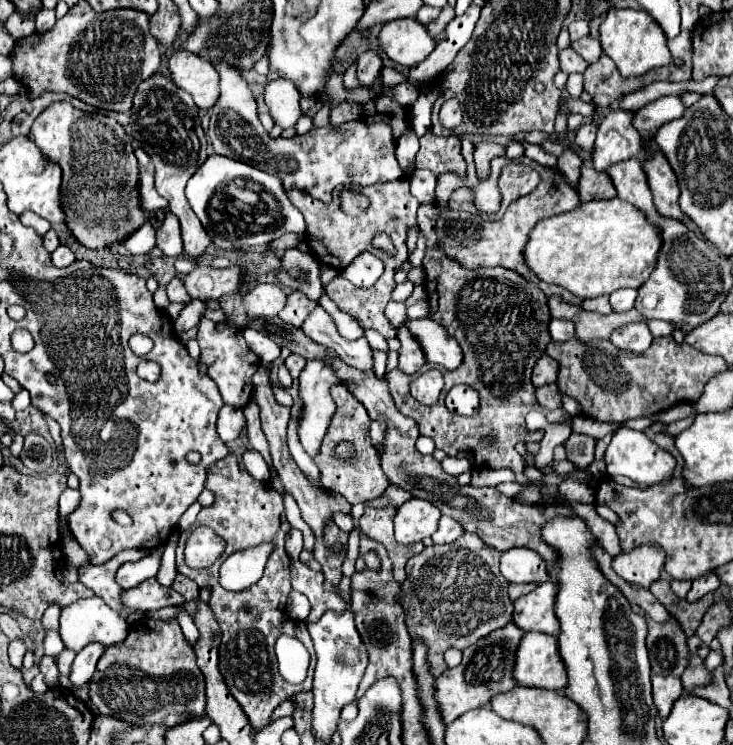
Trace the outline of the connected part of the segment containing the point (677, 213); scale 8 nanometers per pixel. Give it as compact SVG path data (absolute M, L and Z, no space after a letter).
M655 149L655 159L643 159L641 163L643 163L643 171L647 175L657 211L665 217L683 221L685 215L679 207L677 177L675 177L671 165L667 163L665 155L659 149Z

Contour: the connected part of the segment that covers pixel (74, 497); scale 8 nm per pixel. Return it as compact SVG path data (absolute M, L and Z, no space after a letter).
M65 489L63 495L59 497L59 517L67 519L67 515L71 515L71 511L79 507L79 503L81 503L79 489Z

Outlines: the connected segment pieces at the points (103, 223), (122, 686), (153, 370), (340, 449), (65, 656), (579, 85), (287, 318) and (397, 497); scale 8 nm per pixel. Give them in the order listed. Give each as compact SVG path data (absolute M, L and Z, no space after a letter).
M59 101L49 105L33 123L31 137L43 155L51 161L57 161L63 169L63 183L61 183L61 197L67 215L67 227L89 249L103 249L109 243L117 243L125 235L133 233L137 227L145 223L145 215L139 209L139 193L137 193L137 159L133 155L133 145L125 129L111 117L101 113L85 113L75 109L67 101Z
M143 617L129 631L127 639L115 647L109 647L99 663L93 679L89 681L89 701L101 715L123 719L125 723L163 723L173 727L189 717L205 715L205 681L195 663L195 651L185 641L177 621L155 621Z
M142 361L137 367L139 377L150 382L157 381L160 372L159 365L153 361Z
M347 441L337 443L337 445L335 445L333 455L335 455L335 459L347 461L347 459L351 459L351 455L355 455L355 445L353 445L353 443L347 443Z
M63 649L61 655L57 657L57 665L59 665L59 671L61 673L69 673L71 671L71 663L75 659L75 653L71 649Z
M571 73L569 81L567 81L567 93L575 99L579 99L579 95L583 93L583 75L581 73Z
M293 291L293 293L287 297L287 305L285 305L285 309L279 313L279 317L281 317L285 323L293 325L293 327L301 327L301 325L305 323L305 319L309 317L309 313L311 313L315 307L317 307L317 305L311 303L303 293Z
M389 485L381 497L369 501L367 505L369 505L369 507L387 507L387 505L399 507L399 505L405 503L409 497L413 497L409 491L403 491L401 487L395 487L395 485Z

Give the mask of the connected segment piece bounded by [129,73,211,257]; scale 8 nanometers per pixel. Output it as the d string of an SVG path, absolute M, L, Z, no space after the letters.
M161 73L151 75L143 83L139 83L133 107L131 107L131 123L129 135L139 143L139 147L151 157L155 165L155 185L157 193L169 201L169 211L177 215L183 233L185 253L197 257L211 243L209 235L203 231L197 215L191 211L191 205L185 197L185 183L199 169L199 165L207 159L207 141L199 119L199 107L191 95L187 95L181 87L171 83L171 77L163 77Z

